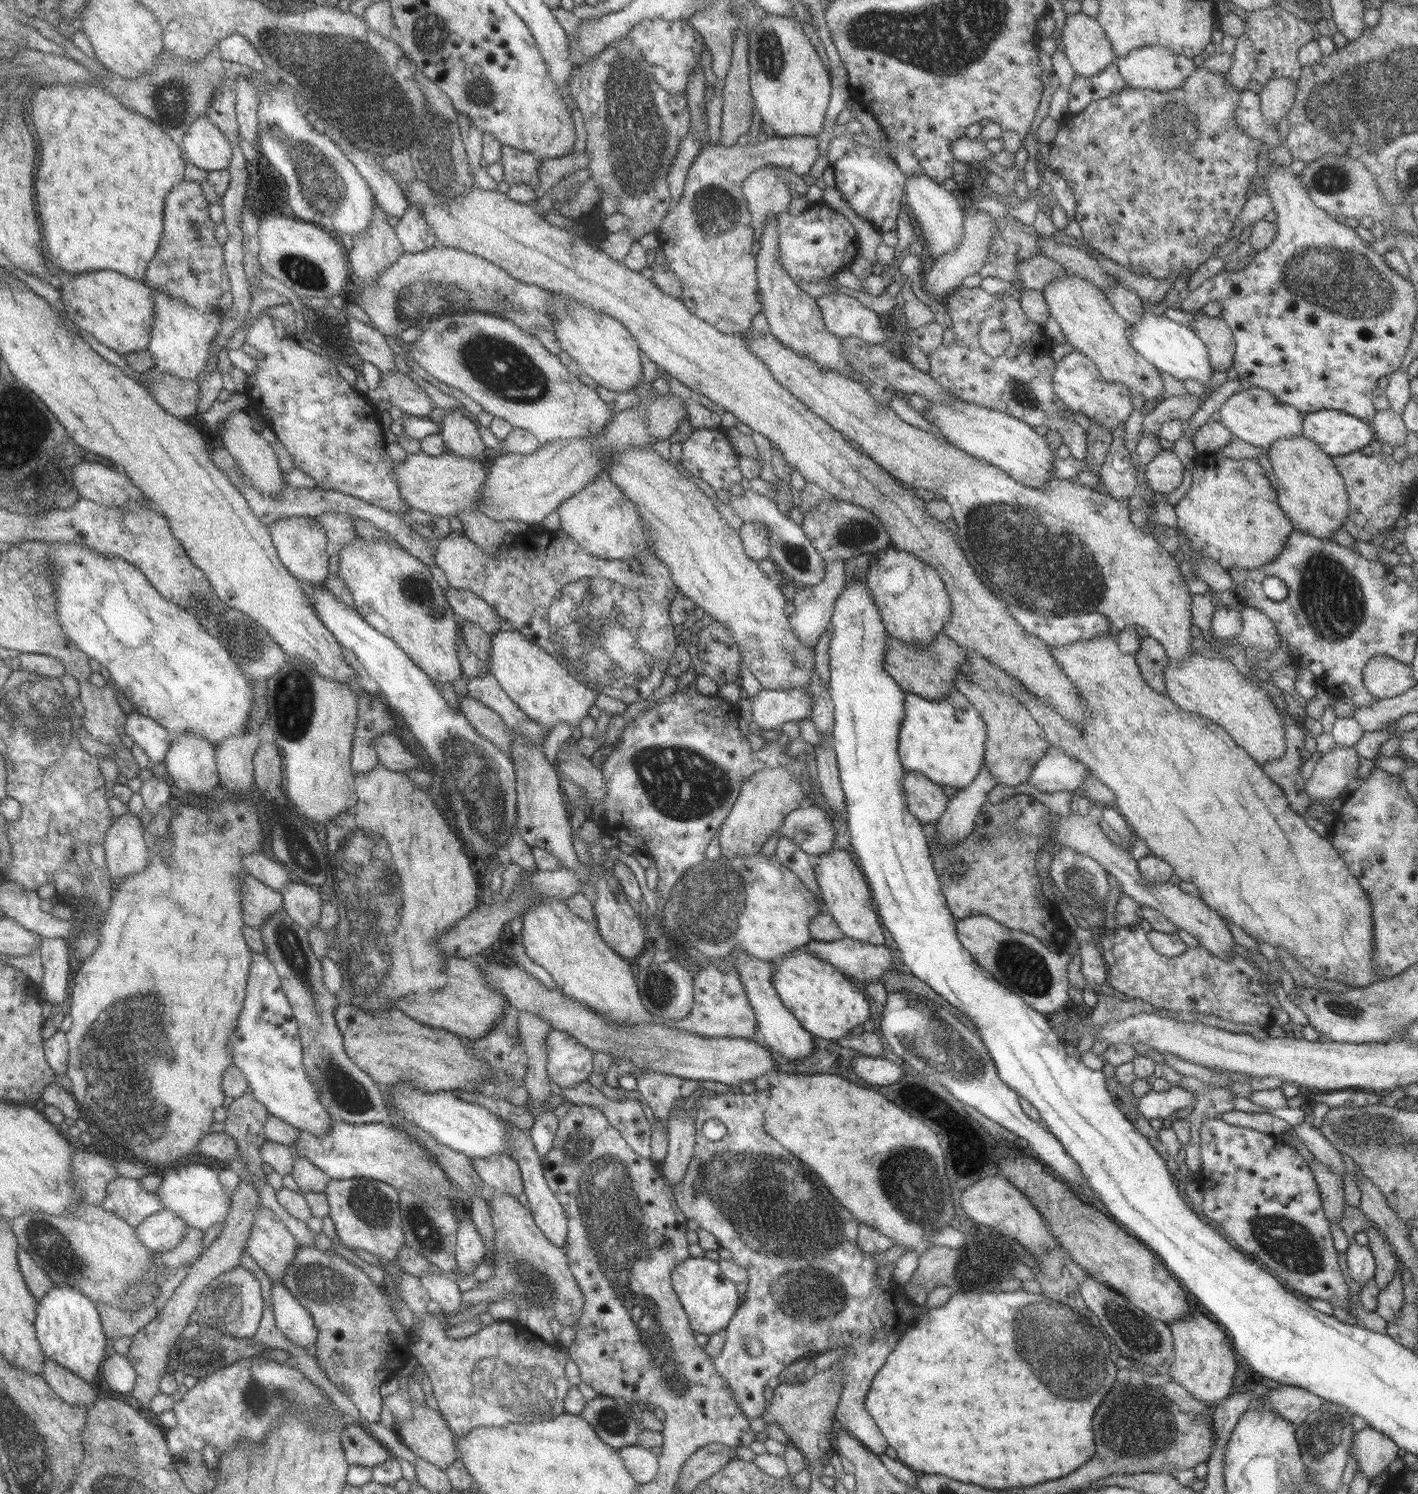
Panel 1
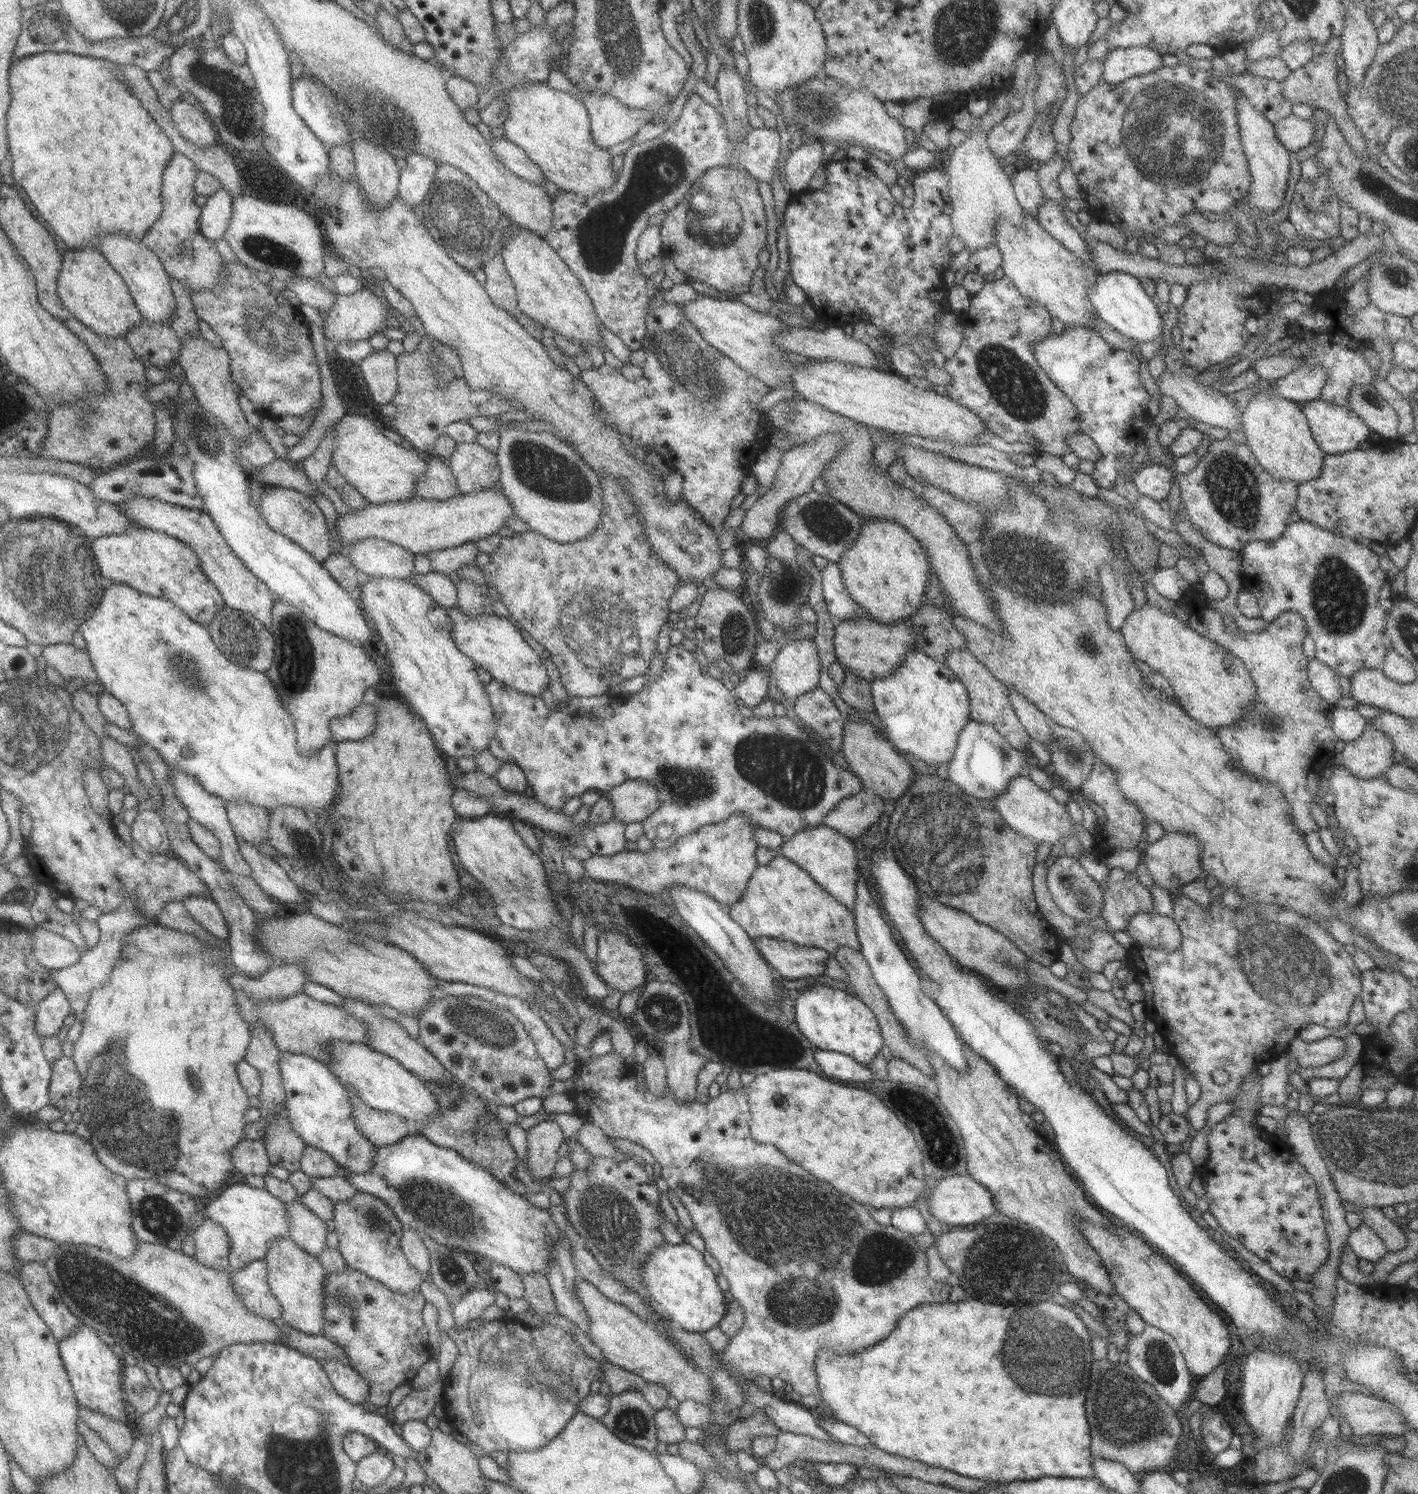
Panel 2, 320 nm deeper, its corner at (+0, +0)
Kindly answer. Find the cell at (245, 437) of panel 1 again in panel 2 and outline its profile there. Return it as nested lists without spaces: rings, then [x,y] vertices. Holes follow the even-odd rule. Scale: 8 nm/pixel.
[[[188,335],[183,338],[183,349],[179,362],[185,371],[190,386],[194,389],[197,401],[206,414],[214,415],[231,432],[233,439],[240,444],[253,430],[248,425],[244,413],[238,405],[239,395],[232,387],[232,357],[226,349],[212,345],[203,335]]]

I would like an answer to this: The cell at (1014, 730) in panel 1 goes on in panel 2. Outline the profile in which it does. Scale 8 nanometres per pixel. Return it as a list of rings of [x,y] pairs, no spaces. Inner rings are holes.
[[[967,647],[957,648],[948,652],[945,663],[954,674],[964,683],[970,697],[969,714],[970,719],[992,726],[1013,748],[1023,752],[1028,750],[1029,734],[1021,724],[1019,717],[1014,712],[1012,703],[1008,698],[1009,689],[994,676],[990,669],[982,664]]]

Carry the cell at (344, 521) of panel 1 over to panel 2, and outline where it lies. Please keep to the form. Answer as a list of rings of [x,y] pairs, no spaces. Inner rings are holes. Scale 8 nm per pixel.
[[[367,538],[348,546],[345,553],[354,566],[370,577],[406,580],[414,576],[413,552],[388,540]]]

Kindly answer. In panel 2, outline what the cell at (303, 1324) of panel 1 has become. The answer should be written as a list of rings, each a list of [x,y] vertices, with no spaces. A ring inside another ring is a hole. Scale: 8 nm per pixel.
[[[324,1360],[321,1365],[326,1369],[333,1387],[340,1396],[352,1404],[364,1404],[370,1395],[369,1384],[352,1366],[340,1364],[335,1360]]]

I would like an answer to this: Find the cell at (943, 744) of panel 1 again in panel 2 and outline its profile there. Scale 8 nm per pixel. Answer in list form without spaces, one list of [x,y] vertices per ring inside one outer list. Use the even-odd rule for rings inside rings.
[[[912,647],[897,669],[869,683],[876,714],[882,720],[881,731],[898,752],[910,754],[928,766],[941,766],[954,758],[958,736],[970,721],[970,697],[945,662]]]

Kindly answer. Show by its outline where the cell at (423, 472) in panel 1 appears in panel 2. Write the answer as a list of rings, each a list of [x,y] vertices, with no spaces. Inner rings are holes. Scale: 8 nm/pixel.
[[[344,415],[334,425],[335,437],[331,455],[333,467],[344,476],[346,484],[354,486],[372,504],[413,498],[415,482],[426,472],[429,456],[424,451],[406,449],[400,443],[392,442],[383,433],[382,427],[360,415]]]

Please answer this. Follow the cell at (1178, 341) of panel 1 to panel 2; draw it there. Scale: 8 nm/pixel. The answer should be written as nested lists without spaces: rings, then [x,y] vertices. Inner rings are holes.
[[[1124,272],[1102,273],[1090,290],[1090,303],[1098,317],[1123,335],[1141,343],[1152,343],[1162,334],[1164,322],[1153,298],[1146,294],[1141,280]]]

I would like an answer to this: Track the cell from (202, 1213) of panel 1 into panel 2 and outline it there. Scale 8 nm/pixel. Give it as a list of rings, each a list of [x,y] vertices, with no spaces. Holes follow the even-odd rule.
[[[231,1183],[222,1195],[214,1197],[212,1201],[201,1202],[204,1217],[214,1224],[220,1224],[230,1238],[229,1273],[236,1273],[256,1260],[266,1259],[268,1245],[276,1239],[288,1237],[290,1219],[284,1204],[265,1188],[254,1188],[248,1183]]]

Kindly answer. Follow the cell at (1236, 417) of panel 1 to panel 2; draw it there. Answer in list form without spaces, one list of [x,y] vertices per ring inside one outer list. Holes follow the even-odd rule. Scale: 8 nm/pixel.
[[[1166,369],[1164,374],[1160,376],[1160,382],[1153,383],[1153,387],[1159,394],[1174,398],[1174,402],[1176,402],[1179,408],[1182,408],[1192,418],[1200,422],[1205,422],[1210,426],[1227,428],[1229,431],[1234,430],[1238,425],[1242,427],[1241,412],[1243,409],[1236,409],[1234,403],[1228,400],[1225,391],[1196,382],[1195,379],[1187,376],[1185,373],[1172,374],[1172,372]]]

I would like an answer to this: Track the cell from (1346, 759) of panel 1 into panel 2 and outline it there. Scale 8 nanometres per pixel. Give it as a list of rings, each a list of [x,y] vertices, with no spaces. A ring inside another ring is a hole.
[[[1367,724],[1360,738],[1346,742],[1342,766],[1356,778],[1374,779],[1375,776],[1384,776],[1386,770],[1395,764],[1394,752],[1392,739],[1382,730]]]

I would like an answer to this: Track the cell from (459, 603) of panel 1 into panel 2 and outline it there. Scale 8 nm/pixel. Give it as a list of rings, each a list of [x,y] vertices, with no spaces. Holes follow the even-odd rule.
[[[429,571],[424,575],[414,575],[412,581],[442,607],[449,609],[457,604],[457,588],[450,577]]]

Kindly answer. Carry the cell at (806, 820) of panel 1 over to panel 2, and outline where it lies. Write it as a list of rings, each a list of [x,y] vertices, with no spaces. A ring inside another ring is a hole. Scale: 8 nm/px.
[[[863,790],[838,803],[821,824],[854,840],[862,836],[872,824],[878,823],[884,810],[886,799],[873,791]]]

